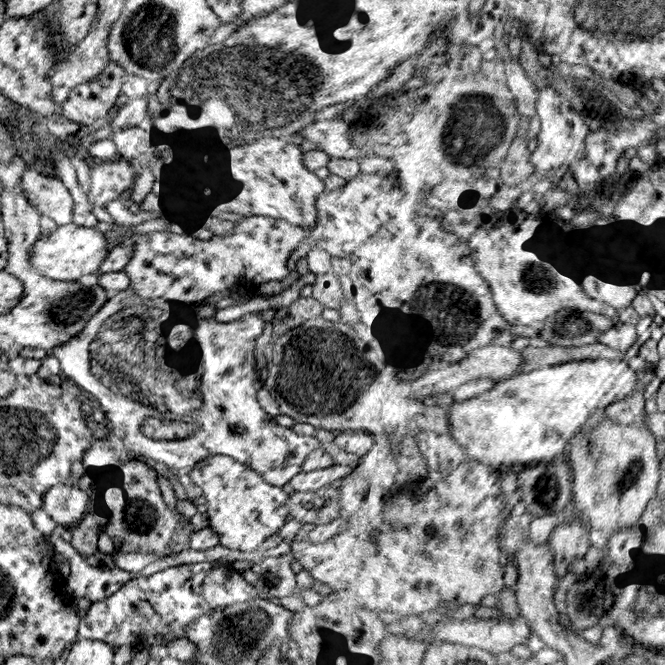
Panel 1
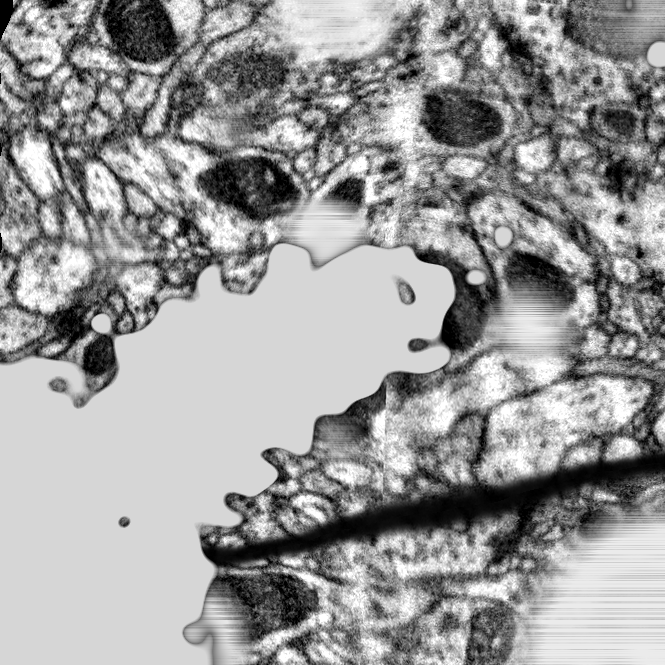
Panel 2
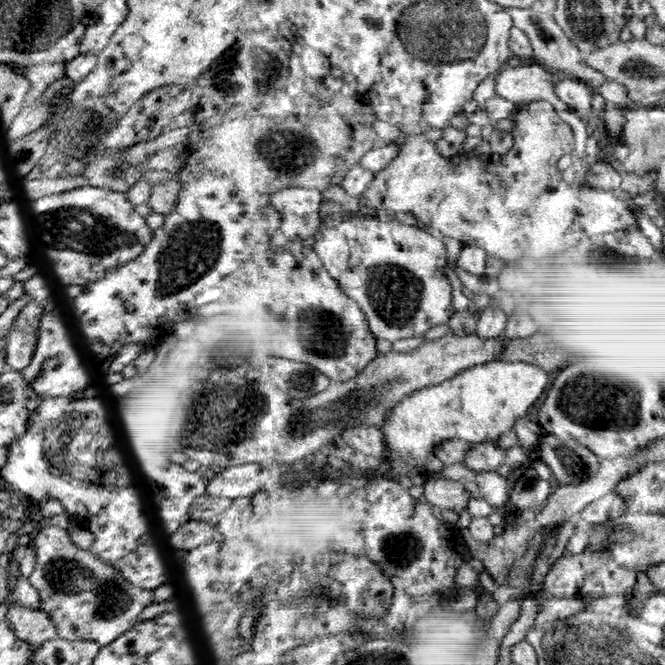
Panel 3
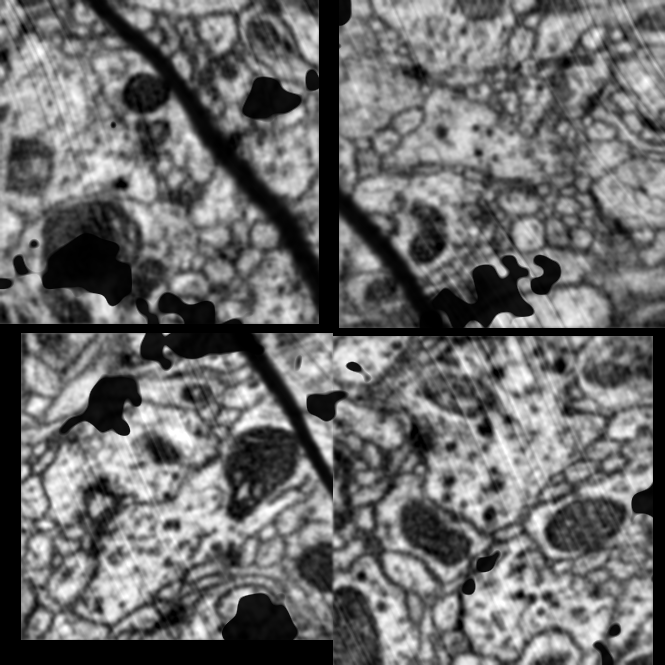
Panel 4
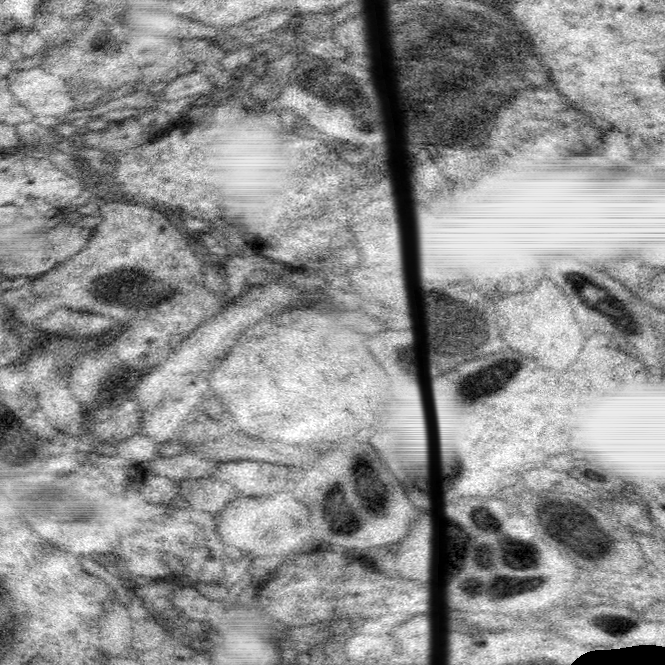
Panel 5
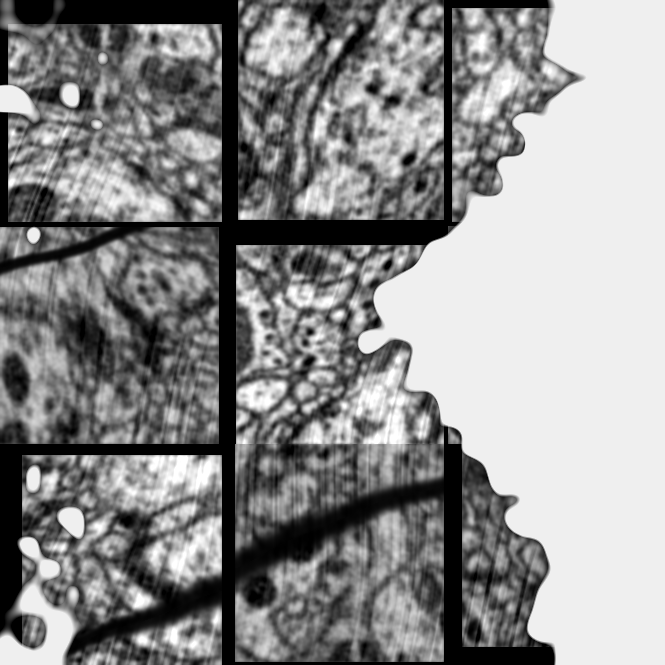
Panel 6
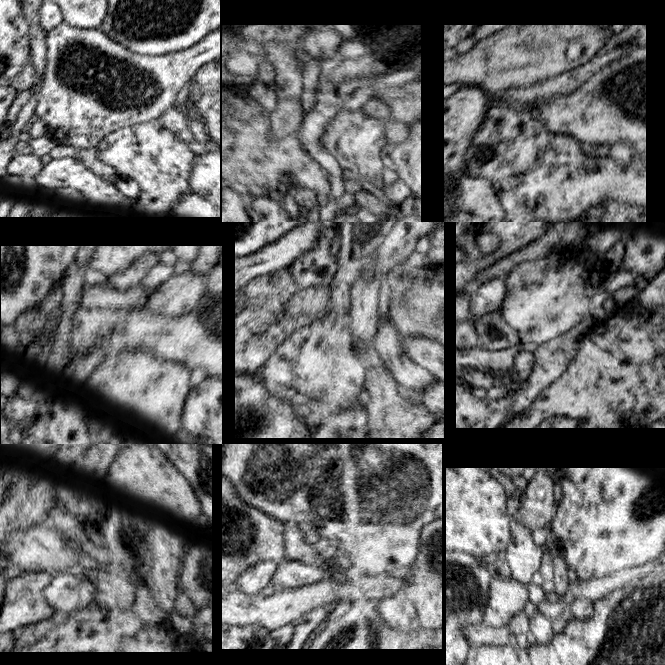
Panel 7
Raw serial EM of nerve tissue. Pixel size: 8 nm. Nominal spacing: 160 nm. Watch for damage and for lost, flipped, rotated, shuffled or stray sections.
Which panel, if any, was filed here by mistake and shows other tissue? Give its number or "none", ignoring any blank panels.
5

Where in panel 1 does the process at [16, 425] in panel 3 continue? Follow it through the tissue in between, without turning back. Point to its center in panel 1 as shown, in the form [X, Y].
[51, 312]

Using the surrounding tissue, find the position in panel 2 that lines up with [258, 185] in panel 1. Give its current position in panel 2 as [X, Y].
[253, 215]

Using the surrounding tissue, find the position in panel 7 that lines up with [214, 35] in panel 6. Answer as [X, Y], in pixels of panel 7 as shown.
[198, 510]

